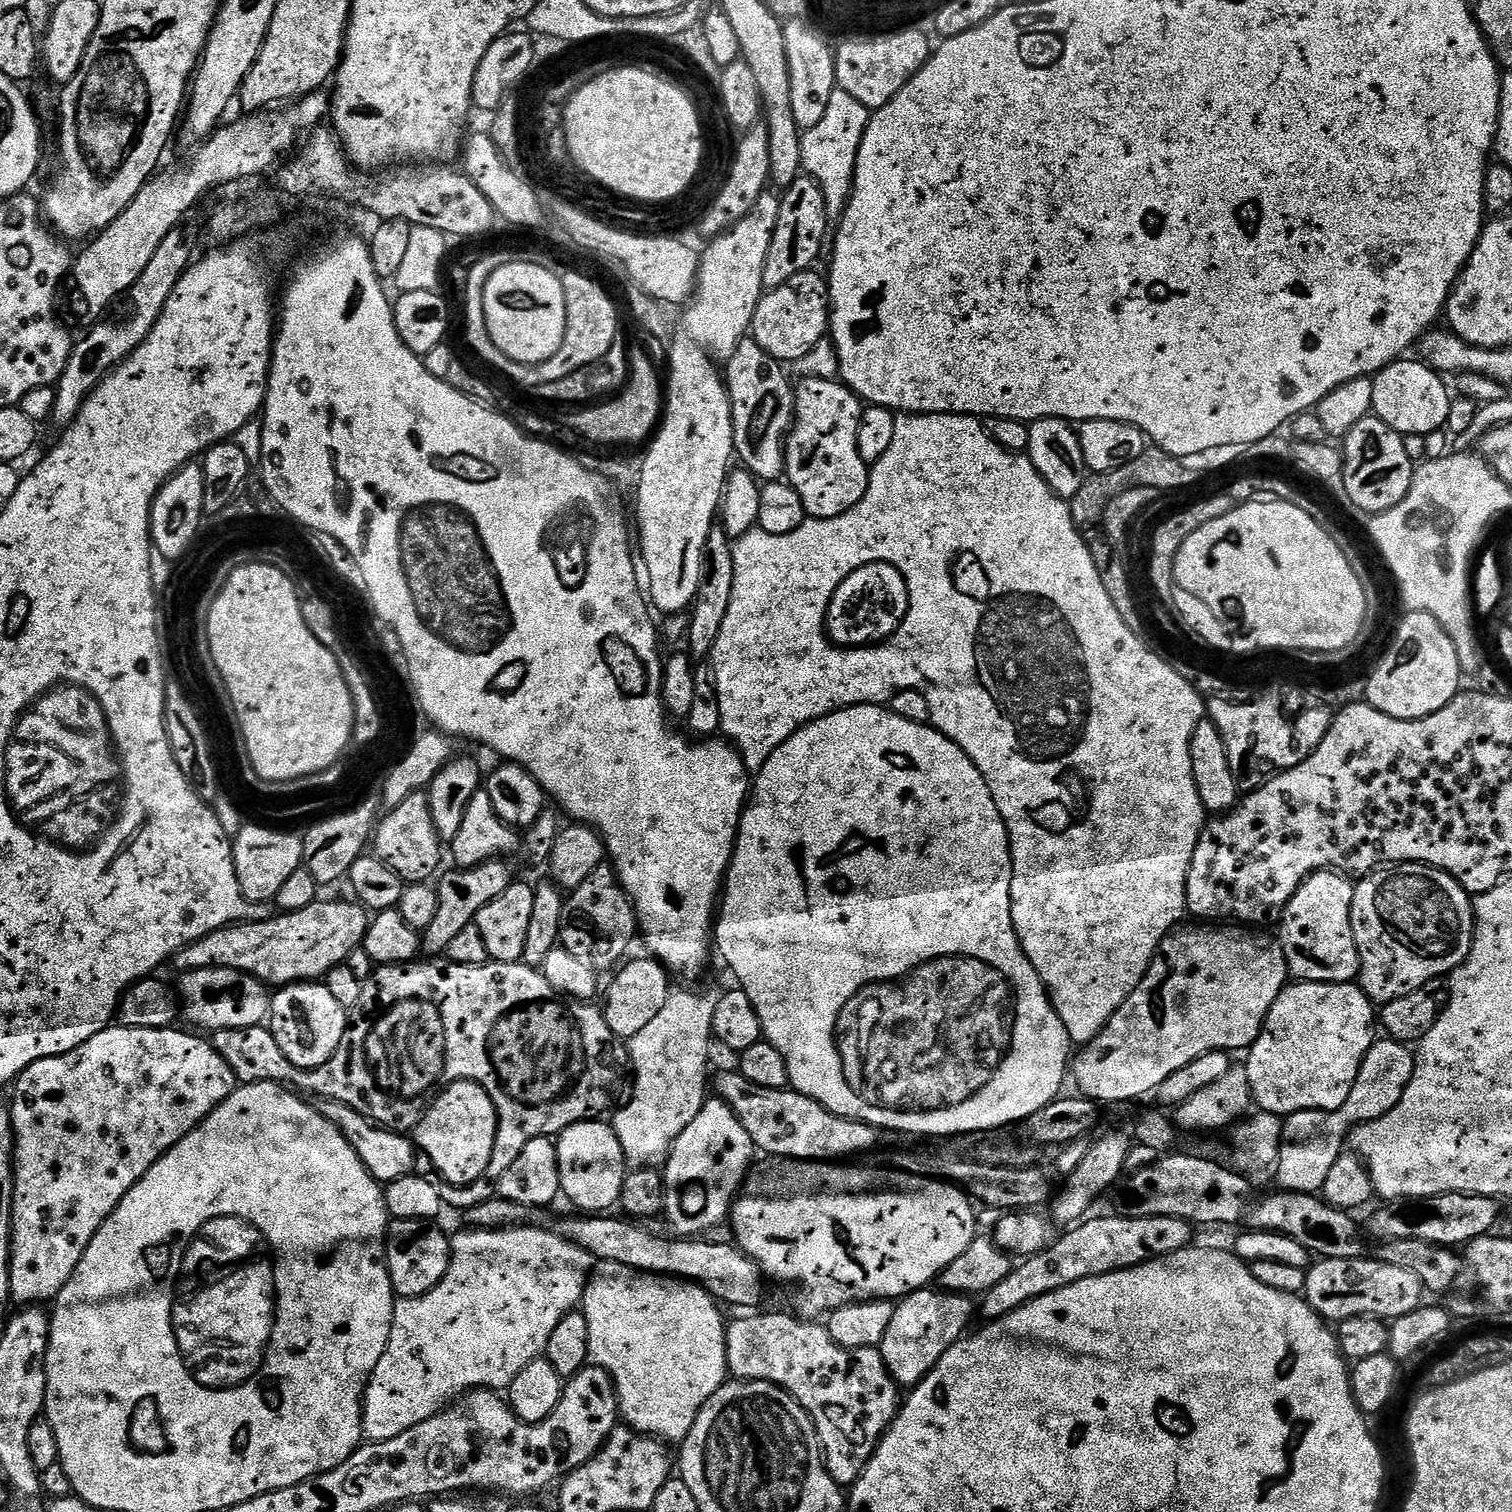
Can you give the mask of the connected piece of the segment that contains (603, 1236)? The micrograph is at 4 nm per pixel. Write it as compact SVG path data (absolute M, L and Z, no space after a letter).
M576 1214L576 1217L568 1216L565 1220L560 1220L554 1224L555 1232L563 1240L568 1240L571 1244L576 1244L582 1250L586 1250L592 1255L593 1261L618 1262L622 1266L630 1266L639 1272L651 1272L665 1278L679 1278L690 1280L693 1284L701 1284L706 1291L721 1305L733 1304L740 1310L752 1310L760 1300L760 1295L764 1292L765 1277L762 1275L759 1266L736 1247L735 1243L715 1244L712 1238L671 1238L667 1240L664 1236L655 1236L652 1232L647 1232L647 1227L636 1222L629 1222L627 1219L619 1218L615 1220L612 1214Z

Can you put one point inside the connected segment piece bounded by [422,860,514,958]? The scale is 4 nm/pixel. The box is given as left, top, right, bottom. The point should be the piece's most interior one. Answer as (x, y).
(461, 893)

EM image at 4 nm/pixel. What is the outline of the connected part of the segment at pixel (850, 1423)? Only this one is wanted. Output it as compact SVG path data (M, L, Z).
M768 1312L765 1316L752 1316L756 1314L744 1314L741 1320L736 1320L727 1325L726 1328L726 1358L728 1359L728 1371L737 1381L761 1380L767 1384L775 1384L784 1392L790 1393L800 1405L808 1412L808 1416L812 1419L813 1426L816 1427L816 1436L820 1440L820 1450L824 1457L824 1468L830 1474L830 1478L834 1478L834 1482L840 1485L841 1489L851 1489L852 1485L858 1482L858 1478L866 1466L870 1462L870 1458L875 1454L876 1448L880 1445L880 1439L884 1437L884 1433L888 1431L892 1421L896 1418L896 1413L900 1410L902 1403L901 1393L898 1391L898 1385L893 1380L890 1373L886 1370L886 1362L882 1358L879 1348L842 1348L838 1346L828 1333L827 1327L820 1322L808 1322L806 1324L802 1320L795 1320L792 1316L783 1316L780 1312Z

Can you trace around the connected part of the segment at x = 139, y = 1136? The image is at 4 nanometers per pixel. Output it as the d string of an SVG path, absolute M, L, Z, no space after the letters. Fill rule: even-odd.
M109 1026L90 1042L82 1042L74 1050L61 1056L42 1058L31 1064L25 1072L16 1077L14 1089L16 1093L10 1099L12 1114L12 1249L10 1250L10 1274L12 1275L12 1300L20 1306L44 1306L55 1301L57 1294L70 1282L70 1274L82 1262L82 1254L86 1254L86 1246L98 1234L98 1230L110 1218L110 1214L126 1198L126 1194L139 1180L144 1177L146 1170L158 1162L186 1134L190 1134L224 1099L238 1087L236 1075L230 1066L214 1050L207 1039L191 1036L188 1032L179 1032L179 1027L171 1028L126 1028Z

